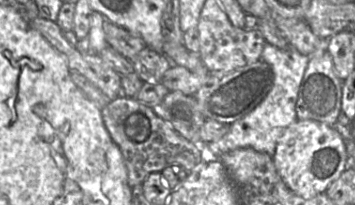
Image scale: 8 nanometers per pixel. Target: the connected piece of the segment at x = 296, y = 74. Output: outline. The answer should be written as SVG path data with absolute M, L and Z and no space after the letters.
M266 42L261 59L271 67L273 73L271 89L251 112L230 124L227 133L222 138L201 145L206 156L219 159L223 154L235 149L252 148L272 157L282 134L289 125L297 120L296 102L309 58L310 56L301 54L291 46L286 49L279 49Z

